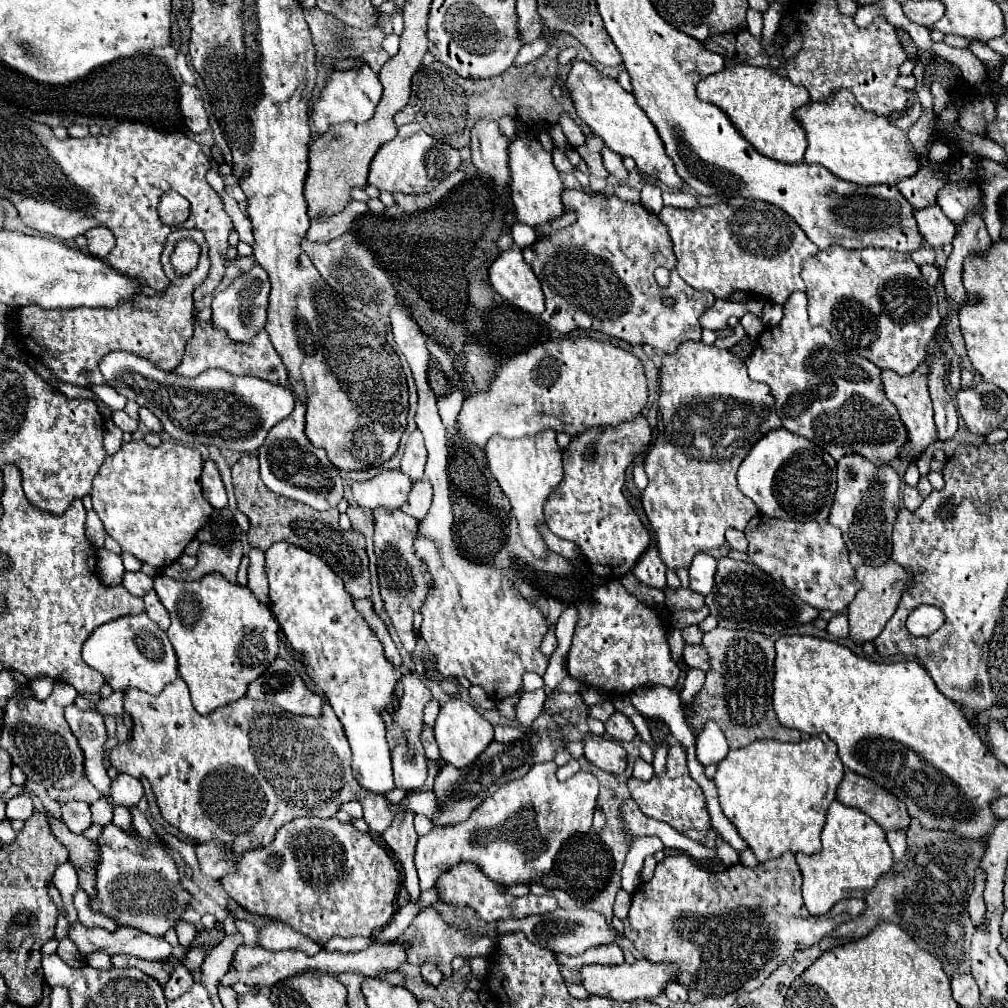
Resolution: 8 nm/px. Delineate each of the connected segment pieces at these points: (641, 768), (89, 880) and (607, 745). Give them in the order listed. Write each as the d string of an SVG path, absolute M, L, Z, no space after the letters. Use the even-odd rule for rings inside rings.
M636 760L634 762L634 778L642 778L642 780L650 780L654 774L652 764L644 762L644 760Z
M48 814L48 820L50 820L50 828L52 828L52 834L68 848L70 852L70 862L76 866L78 870L78 880L80 880L80 888L88 894L88 896L96 896L96 866L100 862L100 848L96 842L84 838L84 836L78 836L78 834L72 834L64 824L62 820L54 820L50 814Z
M586 734L582 738L584 746L584 756L588 762L598 766L600 770L612 772L612 774L622 774L626 768L626 750L616 744L614 740L606 740L602 736Z

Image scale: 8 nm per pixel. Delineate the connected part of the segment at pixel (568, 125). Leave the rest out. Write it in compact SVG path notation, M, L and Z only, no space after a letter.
M562 112L562 114L558 116L558 126L562 128L562 132L564 132L564 136L566 136L570 148L578 148L578 146L584 144L586 138L584 138L580 126L578 126L566 112Z

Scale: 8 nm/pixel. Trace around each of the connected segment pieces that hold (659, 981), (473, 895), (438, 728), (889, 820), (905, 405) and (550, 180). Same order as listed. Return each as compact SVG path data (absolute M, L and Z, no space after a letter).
M638 960L634 964L620 964L620 966L600 966L600 964L586 964L578 968L580 984L588 990L588 994L608 996L612 1000L636 1000L636 998L652 998L660 994L668 980L674 980L676 968L672 964L652 964L648 960Z
M460 862L460 864L452 866L452 870L444 872L436 880L434 888L438 892L440 902L452 904L452 906L458 906L458 908L468 906L486 924L494 922L494 920L500 920L500 918L524 918L524 916L532 916L532 914L548 914L548 912L554 912L554 910L560 908L556 898L552 898L552 896L534 896L534 894L526 894L522 898L512 896L510 892L506 892L504 884L494 882L492 878L488 878L480 870L480 866L476 866L472 862Z
M450 698L446 704L442 704L442 710L434 722L434 734L440 748L440 756L454 768L470 766L494 740L494 728L490 726L490 722L484 720L474 710L474 706L464 702L462 698Z
M846 770L846 776L836 792L836 800L844 802L846 806L862 810L884 832L908 830L910 826L910 816L906 812L904 802L900 802L894 794L890 794L876 782L852 770Z
M922 364L920 368L916 368L912 374L908 376L898 376L892 370L884 370L882 372L882 384L884 384L884 392L886 396L896 404L896 408L900 410L900 418L904 420L904 426L908 426L908 450L904 450L904 460L912 462L928 444L932 444L936 440L936 426L934 426L934 412L932 412L932 402L930 402L930 394L928 394L928 386L926 386L926 364Z
M516 136L510 142L510 176L512 176L512 202L516 208L516 218L522 224L528 224L532 228L546 226L554 220L558 220L564 214L564 202L562 202L562 180L558 170L552 164L550 152L542 148L542 144L528 136Z

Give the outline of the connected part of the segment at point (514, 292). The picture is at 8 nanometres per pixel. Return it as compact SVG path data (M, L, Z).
M520 250L502 252L488 270L494 290L510 304L528 314L540 316L544 312L544 294L532 268L524 262Z

